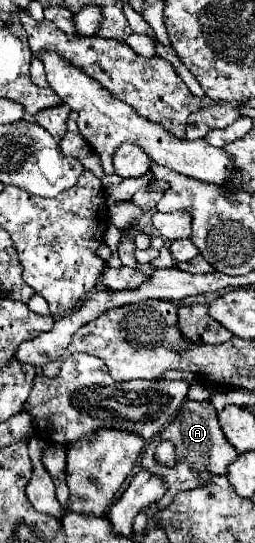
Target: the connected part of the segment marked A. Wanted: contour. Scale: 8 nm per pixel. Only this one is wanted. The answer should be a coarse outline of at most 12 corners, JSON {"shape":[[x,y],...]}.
{"shape":[[184,401],[176,419],[146,449],[176,447],[176,465],[156,461],[168,491],[228,475],[238,451],[210,401]]}

